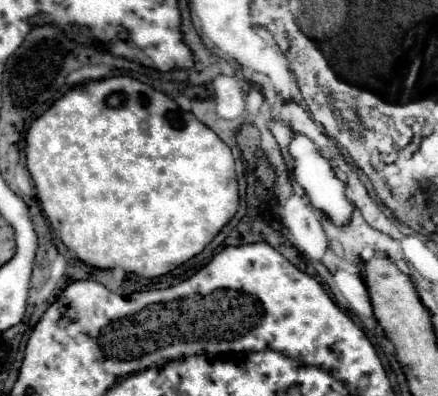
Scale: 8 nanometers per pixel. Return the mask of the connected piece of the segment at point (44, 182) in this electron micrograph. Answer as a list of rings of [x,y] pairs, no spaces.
[[[125,75],[107,77],[99,81],[87,81],[81,85],[75,85],[71,91],[59,97],[41,117],[37,117],[29,125],[29,131],[25,135],[25,161],[33,177],[43,213],[49,219],[53,231],[57,233],[57,237],[63,241],[67,249],[77,253],[77,257],[91,267],[101,267],[101,269],[121,267],[141,277],[165,275],[173,271],[177,265],[201,253],[213,241],[213,237],[225,227],[225,223],[237,213],[237,207],[239,207],[237,175],[235,175],[235,161],[233,161],[231,149],[209,127],[199,123],[193,113],[183,111],[171,97]]]

